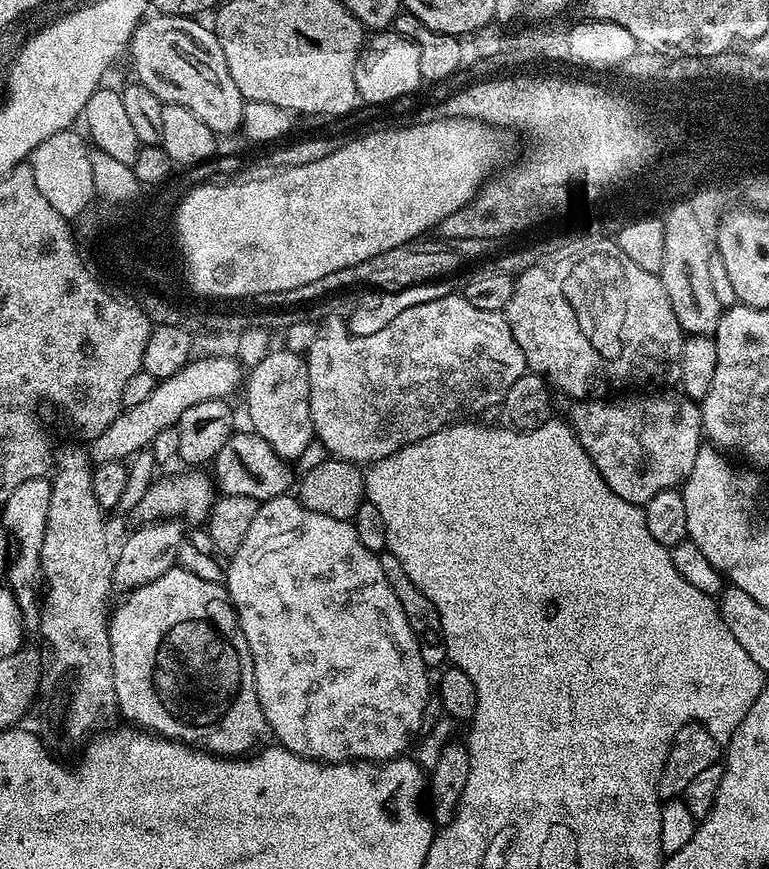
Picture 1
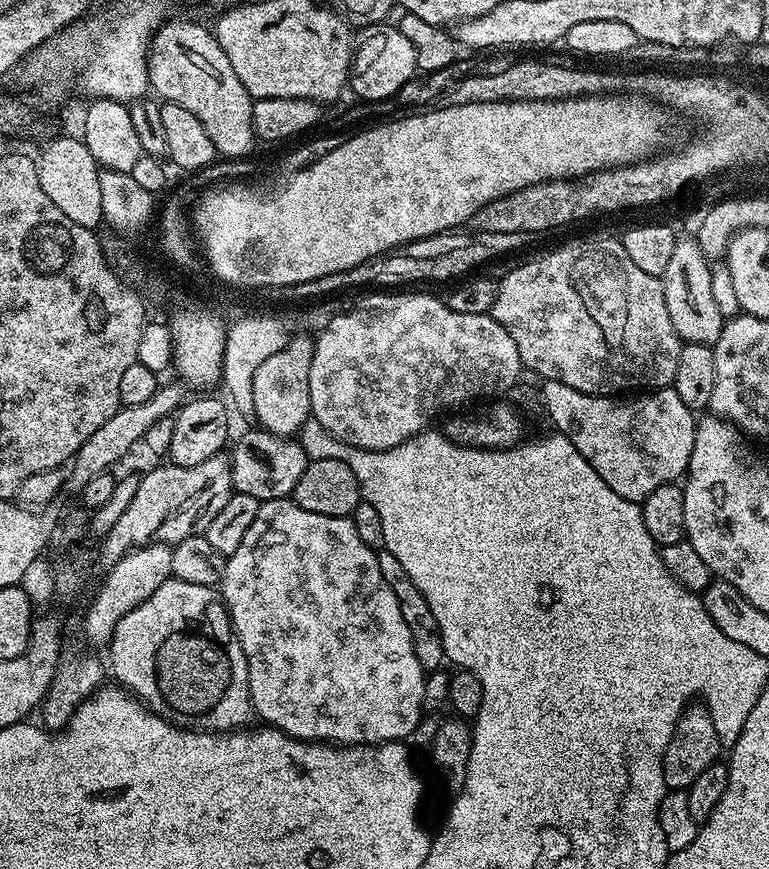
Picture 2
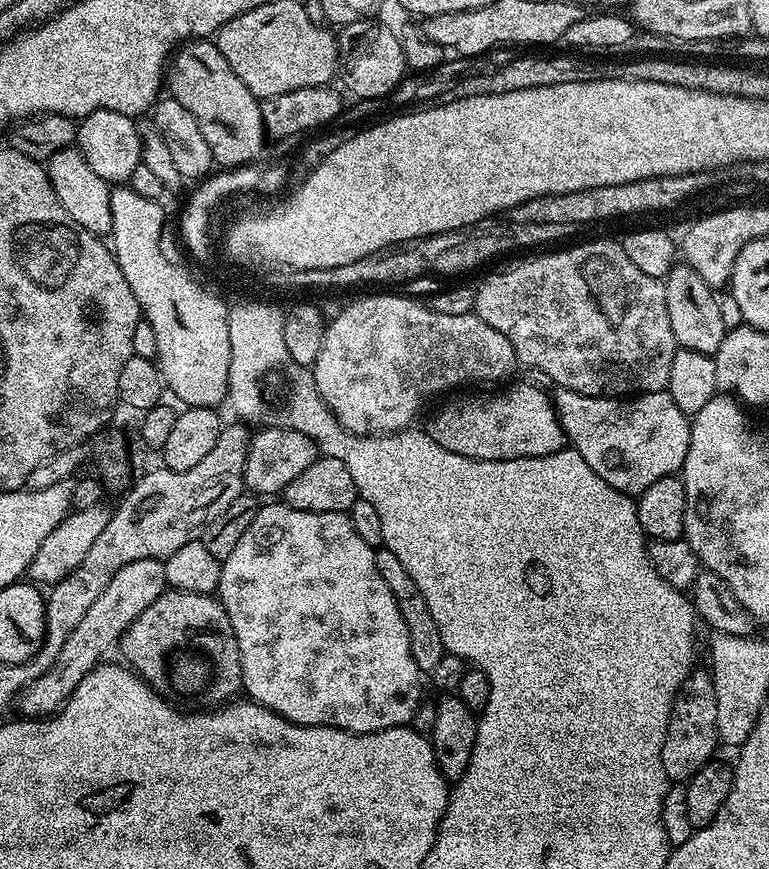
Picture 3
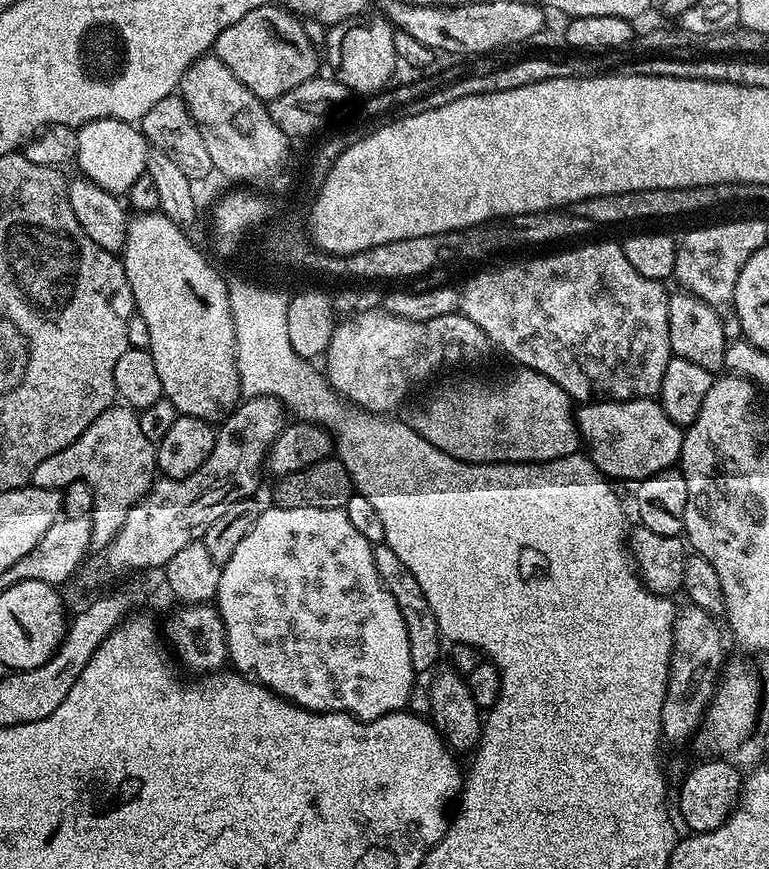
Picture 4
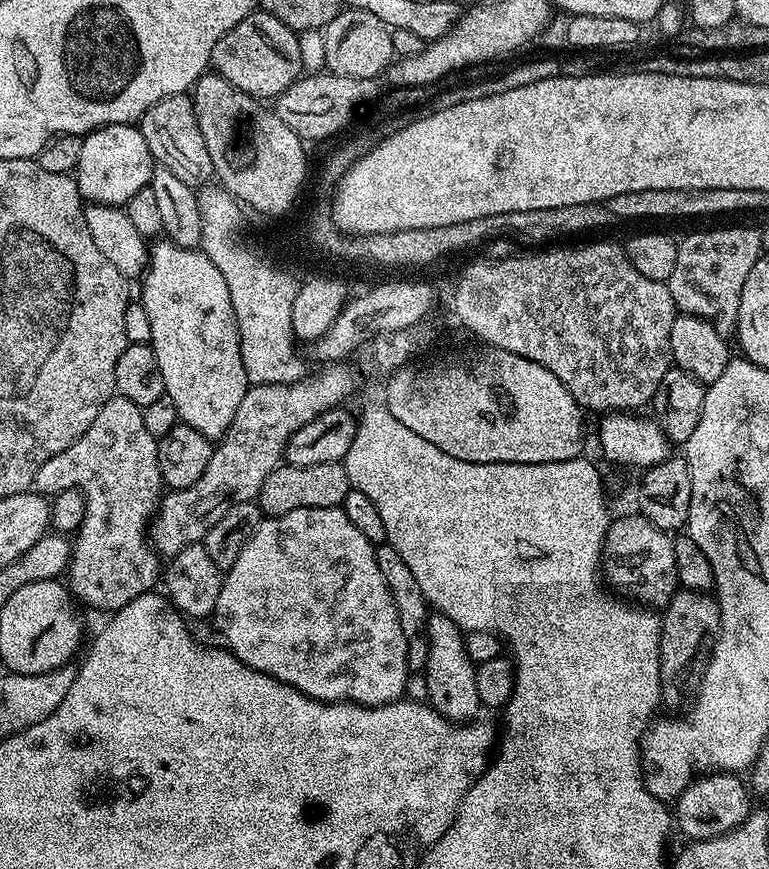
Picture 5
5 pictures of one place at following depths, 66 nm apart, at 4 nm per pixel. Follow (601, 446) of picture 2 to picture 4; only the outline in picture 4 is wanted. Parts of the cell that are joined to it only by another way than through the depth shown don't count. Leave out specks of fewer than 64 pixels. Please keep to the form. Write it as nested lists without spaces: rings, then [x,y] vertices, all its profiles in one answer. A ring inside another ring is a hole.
[[[659,399],[593,400],[581,403],[575,413],[576,428],[588,459],[613,482],[645,480],[673,467],[680,459],[684,432],[662,410]]]

